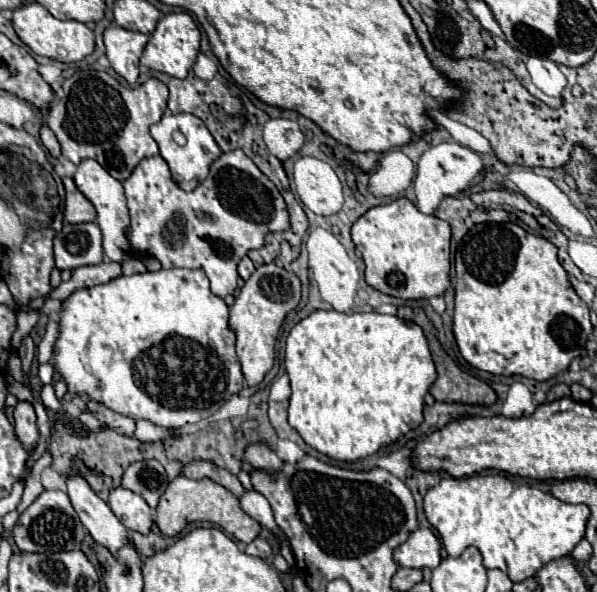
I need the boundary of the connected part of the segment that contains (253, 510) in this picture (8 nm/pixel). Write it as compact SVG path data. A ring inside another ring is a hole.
M245 491L243 493L243 497L239 499L239 503L241 503L241 509L249 515L249 517L253 517L255 521L259 521L263 527L267 527L269 531L273 531L273 533L279 533L279 527L277 527L277 523L275 523L275 519L273 519L273 511L271 511L271 505L269 505L269 501L261 495L261 493L257 493L257 491Z

